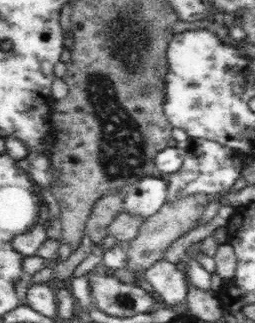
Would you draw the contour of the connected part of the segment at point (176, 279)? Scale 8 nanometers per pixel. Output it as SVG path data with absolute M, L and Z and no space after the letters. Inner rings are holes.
M162 259L144 271L143 276L166 304L179 305L187 297L186 276L180 265Z

